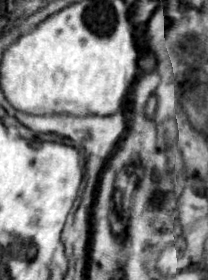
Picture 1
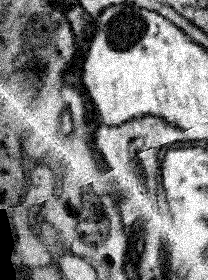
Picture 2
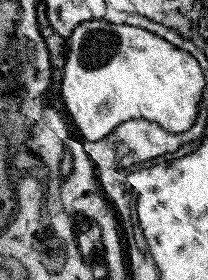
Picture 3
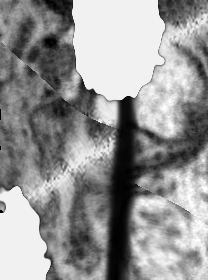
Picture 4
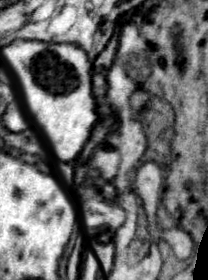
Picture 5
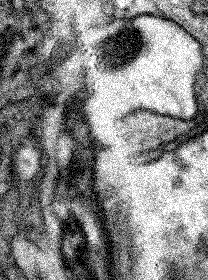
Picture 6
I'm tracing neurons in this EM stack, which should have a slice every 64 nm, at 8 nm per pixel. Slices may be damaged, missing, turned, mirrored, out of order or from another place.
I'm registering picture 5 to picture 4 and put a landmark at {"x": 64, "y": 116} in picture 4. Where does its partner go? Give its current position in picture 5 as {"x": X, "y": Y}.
{"x": 143, "y": 107}

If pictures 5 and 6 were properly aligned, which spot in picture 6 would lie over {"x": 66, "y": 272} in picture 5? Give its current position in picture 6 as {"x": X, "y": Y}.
{"x": 131, "y": 270}

